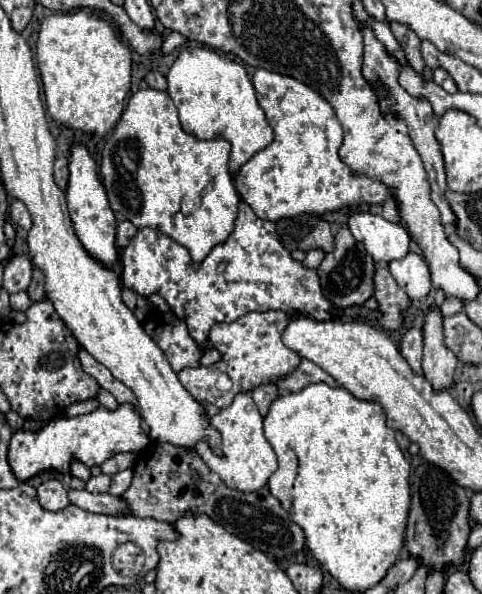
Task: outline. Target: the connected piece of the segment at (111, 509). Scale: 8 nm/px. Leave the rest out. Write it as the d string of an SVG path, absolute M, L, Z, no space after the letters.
M68 490L68 498L74 506L86 510L86 512L96 512L96 514L124 514L126 502L120 496L112 494L90 494L86 490Z

